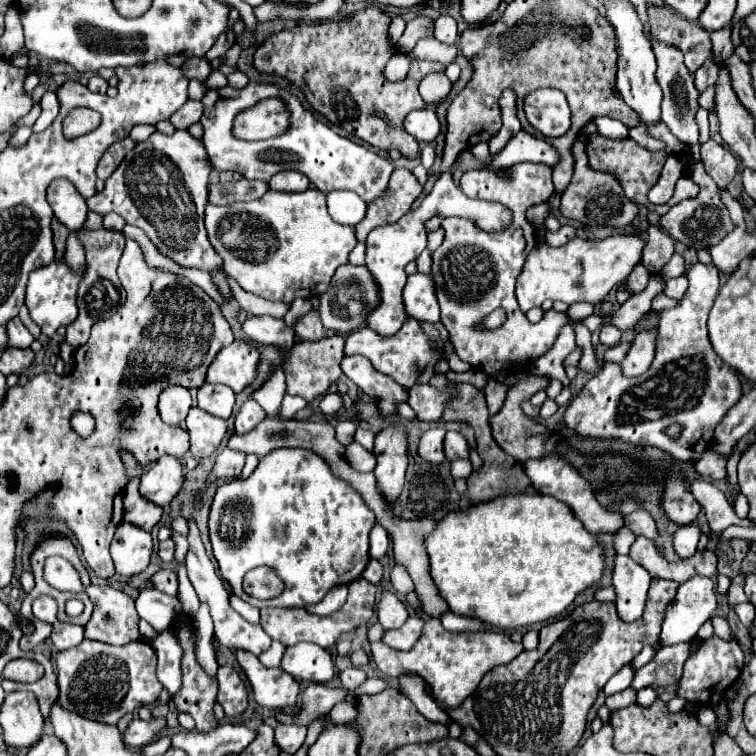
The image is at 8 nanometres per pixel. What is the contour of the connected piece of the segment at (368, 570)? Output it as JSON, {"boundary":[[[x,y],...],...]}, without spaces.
{"boundary":[[[369,559],[369,565],[365,567],[365,571],[363,571],[363,577],[369,581],[369,583],[373,583],[373,585],[379,585],[379,581],[381,581],[381,577],[383,577],[383,565],[377,561],[377,559]]]}

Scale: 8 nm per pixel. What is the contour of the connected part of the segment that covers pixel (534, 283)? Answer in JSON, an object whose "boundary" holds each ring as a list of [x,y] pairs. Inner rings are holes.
{"boundary":[[[633,231],[627,235],[611,235],[599,241],[587,239],[571,239],[561,247],[551,247],[547,243],[539,243],[533,249],[523,265],[521,275],[517,277],[517,301],[523,313],[533,307],[541,307],[545,299],[563,301],[567,305],[577,301],[599,303],[603,297],[635,269],[635,265],[643,259],[643,249],[647,241],[641,233]]]}

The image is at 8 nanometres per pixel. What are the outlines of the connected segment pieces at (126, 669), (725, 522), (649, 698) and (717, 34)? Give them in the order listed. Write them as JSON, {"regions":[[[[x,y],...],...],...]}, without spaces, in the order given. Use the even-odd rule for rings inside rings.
{"regions":[[[[85,639],[73,649],[59,651],[55,661],[61,689],[57,705],[91,721],[117,725],[117,721],[125,713],[153,705],[163,691],[163,685],[155,677],[157,657],[153,653],[153,647],[145,641],[107,645],[101,641]]],[[[697,477],[691,481],[689,489],[695,495],[695,499],[701,503],[701,507],[705,509],[713,531],[725,531],[729,525],[739,523],[739,517],[735,515],[733,505],[731,503],[727,505],[727,497],[719,485]]],[[[643,687],[637,691],[637,705],[641,707],[649,707],[657,701],[657,691],[653,687]]],[[[727,23],[723,29],[717,29],[711,33],[713,51],[719,59],[725,59],[733,53],[733,41],[731,41],[731,23]]]]}

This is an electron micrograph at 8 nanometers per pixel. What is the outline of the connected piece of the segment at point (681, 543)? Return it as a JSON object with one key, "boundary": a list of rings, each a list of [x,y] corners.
{"boundary":[[[691,523],[691,525],[685,525],[685,527],[679,527],[677,533],[675,533],[675,539],[673,539],[673,547],[675,547],[675,553],[679,557],[687,557],[691,553],[697,551],[697,543],[699,543],[699,537],[701,537],[701,527],[697,523]]]}

